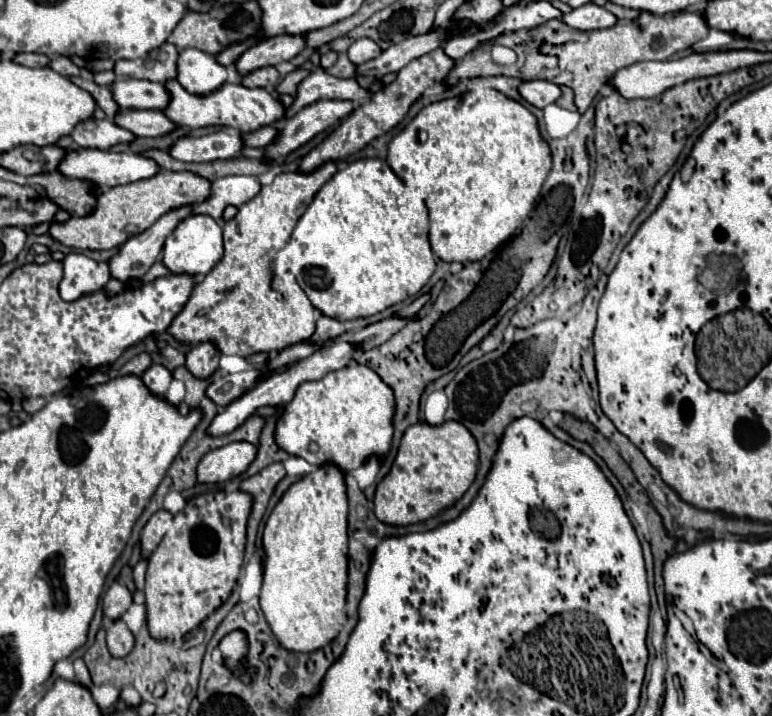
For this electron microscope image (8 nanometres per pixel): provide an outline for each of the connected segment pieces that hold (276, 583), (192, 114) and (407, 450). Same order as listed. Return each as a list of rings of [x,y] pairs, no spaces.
[[[327,462],[283,494],[263,530],[265,572],[259,598],[273,634],[287,650],[319,650],[343,628],[347,550],[345,478],[337,464]]]
[[[177,80],[163,82],[165,90],[169,92],[169,104],[163,108],[163,114],[175,122],[177,126],[187,128],[203,128],[203,126],[231,126],[239,132],[253,132],[263,126],[269,126],[285,116],[285,108],[279,100],[275,100],[263,88],[245,88],[243,84],[229,84],[225,82],[211,94],[197,96],[187,92]]]
[[[449,420],[439,426],[427,422],[409,426],[401,438],[391,470],[377,484],[373,498],[375,516],[385,524],[405,526],[439,514],[467,492],[475,480],[477,460],[477,442],[463,424]]]

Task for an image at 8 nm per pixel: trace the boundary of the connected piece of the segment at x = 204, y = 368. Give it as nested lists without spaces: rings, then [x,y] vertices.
[[[199,342],[187,354],[187,362],[185,364],[195,376],[207,378],[217,370],[219,356],[221,356],[221,352],[217,350],[217,346],[213,342]]]

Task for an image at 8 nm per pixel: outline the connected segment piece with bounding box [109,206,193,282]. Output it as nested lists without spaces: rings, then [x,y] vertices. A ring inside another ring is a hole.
[[[179,206],[169,210],[167,214],[163,214],[151,228],[147,228],[145,232],[131,236],[121,248],[119,252],[109,260],[109,268],[111,268],[111,278],[119,280],[119,282],[129,282],[133,278],[141,278],[147,268],[151,268],[151,264],[159,258],[165,238],[175,230],[175,226],[191,216],[193,206]]]

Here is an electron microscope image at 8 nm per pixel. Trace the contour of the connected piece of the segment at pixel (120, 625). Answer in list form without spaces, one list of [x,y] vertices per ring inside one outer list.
[[[119,618],[113,620],[107,628],[107,646],[113,656],[127,656],[133,648],[133,632],[127,628],[127,624]]]

